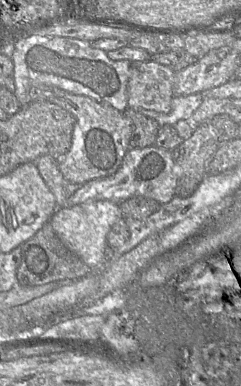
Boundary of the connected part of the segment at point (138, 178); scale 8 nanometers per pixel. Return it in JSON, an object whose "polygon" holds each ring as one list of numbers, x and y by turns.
{"polygon":[[155,145,145,148,130,148,123,158,119,169,111,176,98,178,79,185,78,190,68,198,66,206,74,206,90,200,108,200,120,204,125,200,142,196,157,201,160,205,166,204,176,195,177,178,172,152]]}

